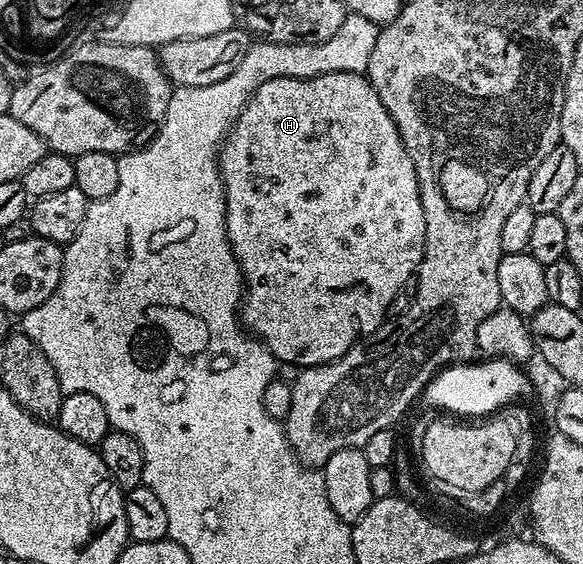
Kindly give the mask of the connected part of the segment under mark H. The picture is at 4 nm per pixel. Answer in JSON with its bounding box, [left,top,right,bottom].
[218,71,426,367]

